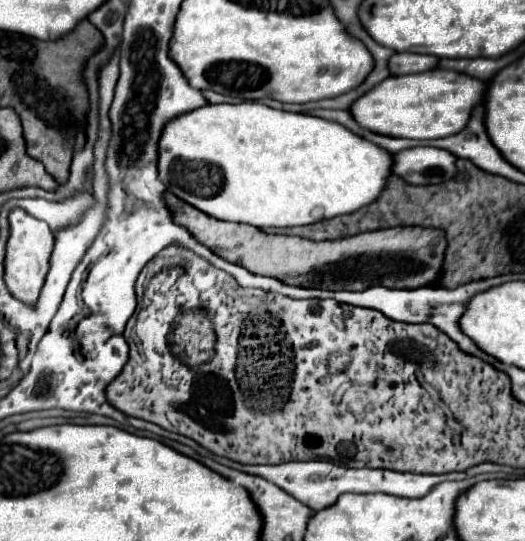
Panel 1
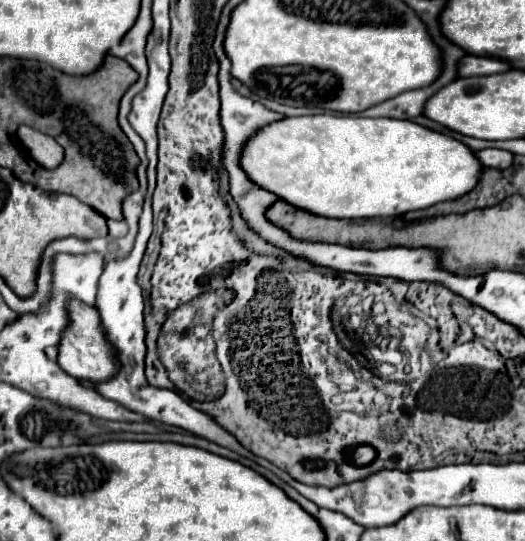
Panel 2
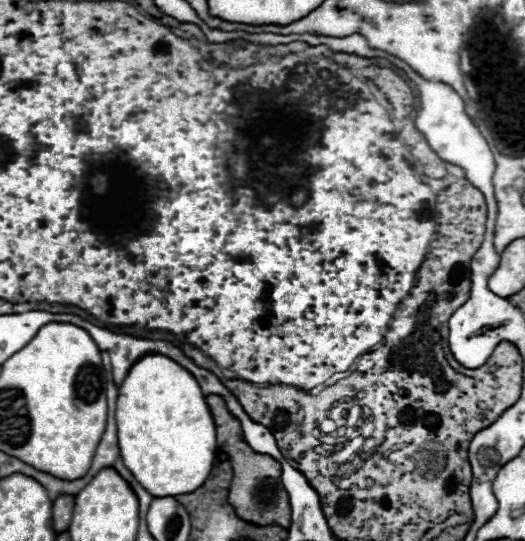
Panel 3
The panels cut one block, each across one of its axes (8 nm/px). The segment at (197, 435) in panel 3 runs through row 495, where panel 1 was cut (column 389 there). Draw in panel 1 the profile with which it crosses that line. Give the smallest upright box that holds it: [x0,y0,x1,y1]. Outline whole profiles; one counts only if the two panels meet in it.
[158,102,394,228]

